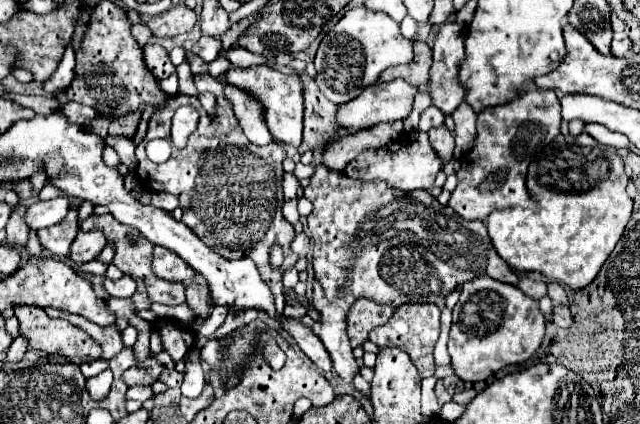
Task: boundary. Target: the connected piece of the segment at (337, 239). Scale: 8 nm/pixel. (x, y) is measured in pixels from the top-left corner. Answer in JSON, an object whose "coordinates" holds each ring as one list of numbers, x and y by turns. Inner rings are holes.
{"coordinates":[[317,165,311,183,305,187,305,197,313,203,313,213,307,217,313,239,313,307,321,315,321,319,313,325,313,331,327,347,333,369,345,383,353,383,355,375,359,373,359,363,353,357,353,349,345,333,345,315,355,299,365,297,393,307,403,303,437,303,437,307,443,309,445,297,455,287,479,275,521,287,533,299,539,299,547,293,545,283,535,283,531,279,525,283,509,265,505,265,505,261,501,261,501,257,497,257,483,221,465,221,451,207,441,205,427,189,399,191,387,187,383,181,357,181,343,173,331,171,333,169,325,169,325,165],[383,277,393,277,393,285]]}

